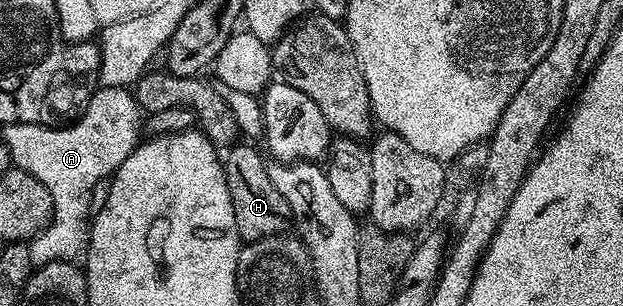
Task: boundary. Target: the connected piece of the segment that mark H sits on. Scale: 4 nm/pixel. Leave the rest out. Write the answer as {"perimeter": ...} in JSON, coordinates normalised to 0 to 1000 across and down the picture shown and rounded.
{"perimeter":[[[380,464],[360,500],[361,578],[364,621],[371,634],[371,660],[377,673],[377,725],[380,761],[388,788],[414,784],[430,771],[449,771],[467,745],[467,696],[454,634],[441,621],[441,595],[435,595],[432,536],[427,513],[404,484],[404,467]]]}

